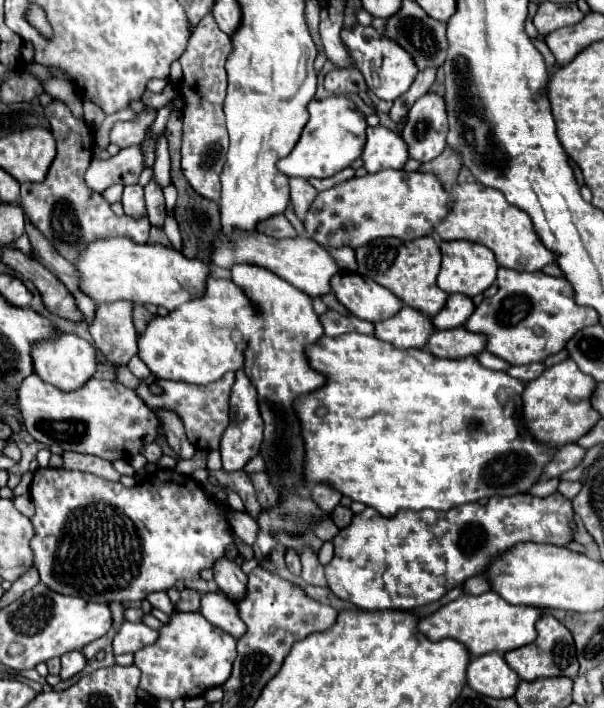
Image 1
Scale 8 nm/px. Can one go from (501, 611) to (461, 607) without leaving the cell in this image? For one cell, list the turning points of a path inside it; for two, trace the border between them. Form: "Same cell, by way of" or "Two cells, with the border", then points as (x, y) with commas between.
Same cell, by way of (481, 613)

